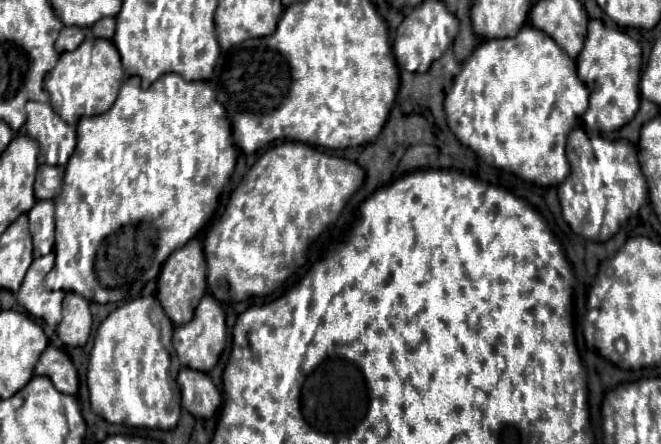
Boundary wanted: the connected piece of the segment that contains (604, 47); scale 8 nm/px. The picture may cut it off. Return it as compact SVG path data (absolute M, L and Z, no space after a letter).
M590 20L588 36L576 64L578 78L590 92L589 106L582 117L585 127L607 134L628 124L640 106L638 84L642 70L642 48L638 42L624 31L604 26L602 20Z

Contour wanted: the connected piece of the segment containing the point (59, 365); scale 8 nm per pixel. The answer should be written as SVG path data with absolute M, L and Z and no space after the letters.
M52 344L42 352L36 364L36 374L48 376L54 386L64 394L78 392L78 374L72 360L66 352L60 352L60 348L54 348Z

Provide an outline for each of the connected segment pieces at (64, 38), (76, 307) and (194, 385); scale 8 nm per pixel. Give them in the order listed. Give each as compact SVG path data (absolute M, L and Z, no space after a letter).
M70 26L70 28L62 28L60 36L56 40L56 50L58 52L66 52L66 50L76 50L86 38L86 32L78 26Z
M66 292L62 304L62 322L58 324L58 338L66 346L84 346L90 336L92 314L88 308L88 300L80 294Z
M182 368L178 374L178 386L182 390L182 408L186 408L196 418L208 420L214 416L222 402L222 394L208 374Z

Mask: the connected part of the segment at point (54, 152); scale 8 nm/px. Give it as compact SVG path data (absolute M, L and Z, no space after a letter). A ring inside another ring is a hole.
M28 102L26 104L26 124L24 124L24 132L26 136L32 136L32 140L36 140L39 144L39 164L50 164L58 166L66 166L70 154L76 148L76 127L66 124L54 110L50 104L42 104L42 102Z

